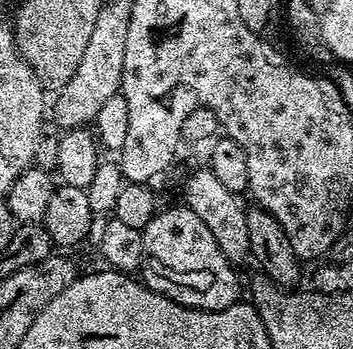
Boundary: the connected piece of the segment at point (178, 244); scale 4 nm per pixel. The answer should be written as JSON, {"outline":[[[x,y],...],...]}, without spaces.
{"outline":[[[178,203],[174,209],[162,208],[147,223],[147,227],[141,230],[142,235],[142,259],[139,268],[140,280],[151,291],[163,295],[180,305],[186,305],[188,309],[202,309],[208,313],[223,311],[227,307],[238,304],[240,293],[243,293],[243,281],[237,278],[237,273],[230,261],[225,258],[223,251],[215,243],[215,235],[207,231],[203,219],[195,215],[188,205]]]}

